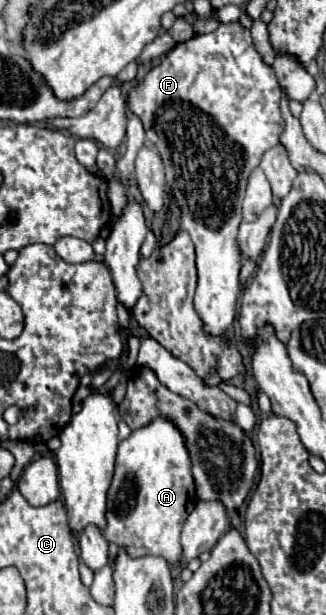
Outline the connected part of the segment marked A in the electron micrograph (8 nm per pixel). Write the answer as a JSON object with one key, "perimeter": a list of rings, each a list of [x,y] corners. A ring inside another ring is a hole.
{"perimeter":[[[157,416],[147,426],[133,430],[127,440],[119,442],[115,476],[107,494],[107,526],[103,536],[125,548],[131,556],[163,556],[169,564],[177,564],[181,560],[181,528],[195,508],[197,494],[191,476],[191,458],[179,428],[175,428],[173,420],[167,416]]]}

